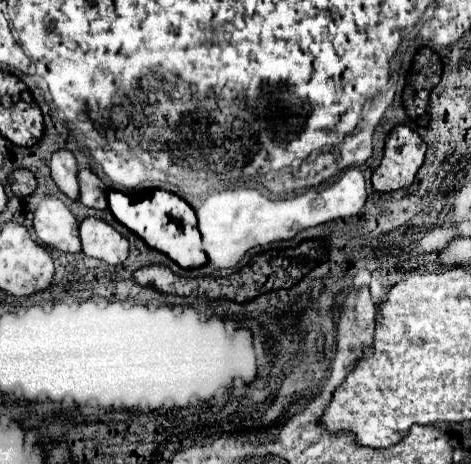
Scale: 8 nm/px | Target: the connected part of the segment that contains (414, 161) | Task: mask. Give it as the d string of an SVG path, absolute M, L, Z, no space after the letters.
M397 124L385 138L381 164L371 176L377 192L391 192L413 184L417 170L425 158L425 142L407 126Z

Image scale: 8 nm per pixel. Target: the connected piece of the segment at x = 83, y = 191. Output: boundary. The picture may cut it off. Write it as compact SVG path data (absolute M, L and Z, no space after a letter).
M81 168L77 174L77 180L79 180L79 202L89 208L105 210L107 208L107 186L89 168Z

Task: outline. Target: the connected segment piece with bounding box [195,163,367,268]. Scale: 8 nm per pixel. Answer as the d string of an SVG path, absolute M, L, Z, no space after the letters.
M364 164L347 168L345 172L325 182L324 185L329 185L325 188L311 188L303 194L291 194L285 198L282 191L279 200L271 200L255 188L235 188L205 196L195 208L195 214L199 220L203 250L209 262L213 262L217 268L231 268L245 256L247 250L255 246L269 244L275 240L287 240L305 228L335 218L349 218L359 214L367 198L362 172Z

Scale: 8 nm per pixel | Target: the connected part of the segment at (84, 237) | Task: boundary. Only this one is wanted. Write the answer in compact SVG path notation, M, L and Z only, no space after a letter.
M85 218L79 224L83 252L87 256L105 260L107 264L121 264L127 258L129 242L115 228L111 228L105 220Z

